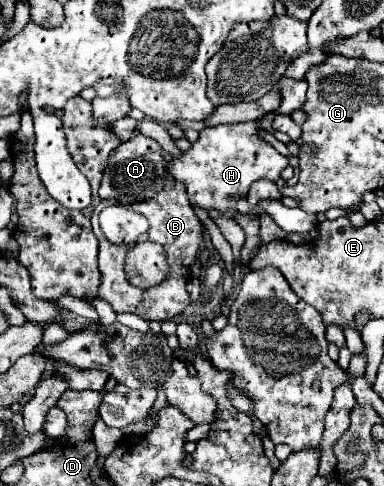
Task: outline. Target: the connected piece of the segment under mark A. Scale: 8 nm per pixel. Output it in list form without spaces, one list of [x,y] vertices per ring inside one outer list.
[[[136,131],[130,141],[122,143],[118,149],[110,153],[98,195],[102,199],[114,199],[120,205],[132,205],[132,203],[140,203],[142,199],[150,199],[164,187],[164,175],[166,175],[164,165],[166,159],[160,143]]]

